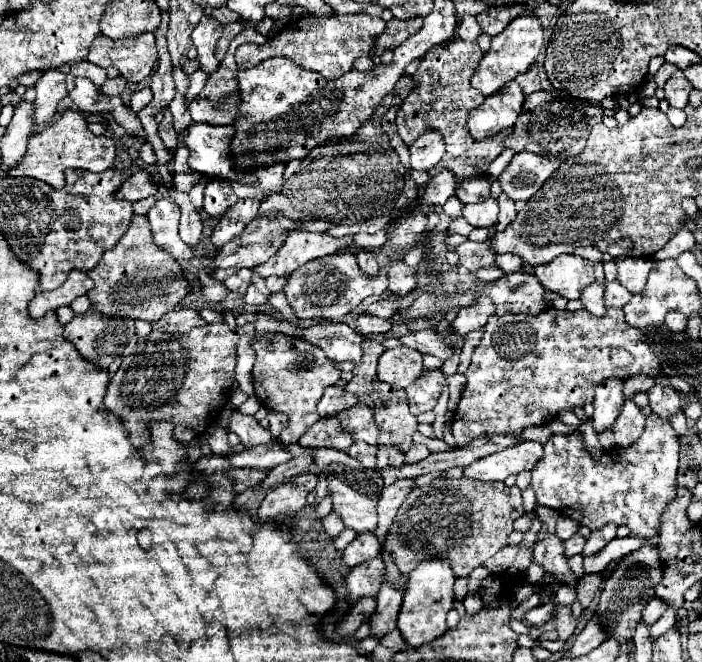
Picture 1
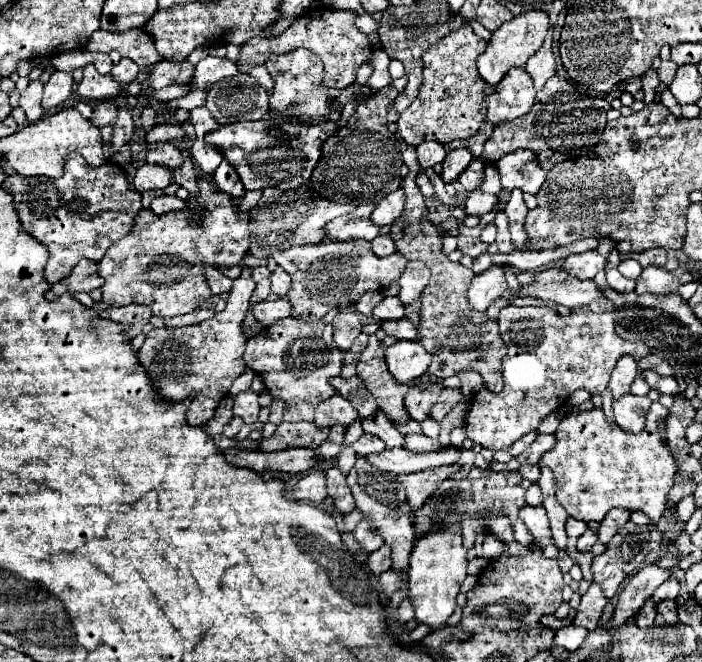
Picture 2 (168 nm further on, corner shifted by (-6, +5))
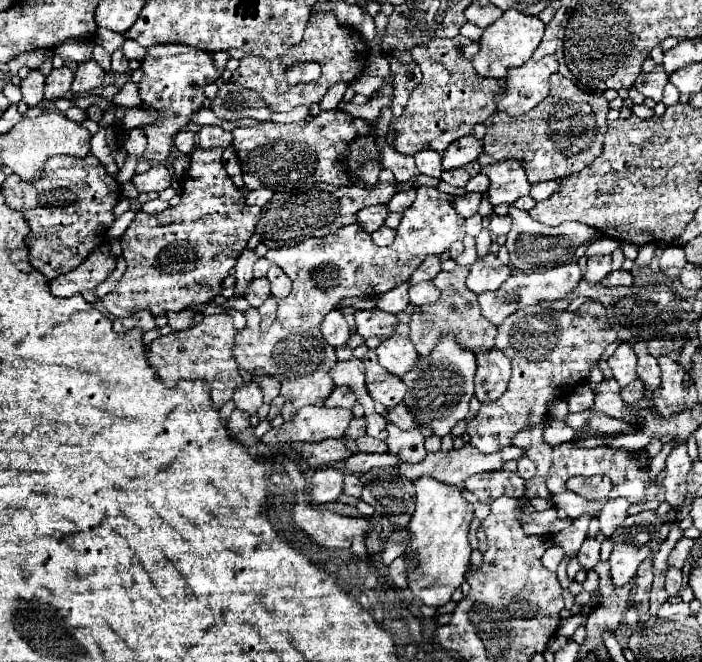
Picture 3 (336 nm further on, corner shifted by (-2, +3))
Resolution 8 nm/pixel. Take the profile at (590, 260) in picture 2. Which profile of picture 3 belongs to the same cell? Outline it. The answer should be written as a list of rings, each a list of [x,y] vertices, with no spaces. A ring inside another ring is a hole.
[[[610,255],[604,257],[588,257],[586,271],[584,271],[584,281],[588,283],[600,283],[602,277],[610,273]]]

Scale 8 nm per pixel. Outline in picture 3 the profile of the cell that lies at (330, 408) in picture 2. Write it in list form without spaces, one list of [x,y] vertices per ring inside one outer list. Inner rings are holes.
[[[334,387],[332,395],[324,401],[326,407],[342,407],[342,409],[352,409],[356,405],[356,397],[348,387]]]

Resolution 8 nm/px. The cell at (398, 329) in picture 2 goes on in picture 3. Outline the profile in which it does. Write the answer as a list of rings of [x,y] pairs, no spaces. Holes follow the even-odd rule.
[[[378,309],[358,311],[354,317],[356,317],[356,333],[362,339],[390,337],[398,329],[398,317],[390,313],[382,313]]]

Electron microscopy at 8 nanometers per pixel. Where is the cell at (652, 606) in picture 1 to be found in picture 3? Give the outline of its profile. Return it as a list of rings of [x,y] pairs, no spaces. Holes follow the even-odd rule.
[[[670,567],[666,571],[666,591],[668,591],[668,595],[676,595],[682,587],[682,581],[684,581],[684,573],[680,569]]]

